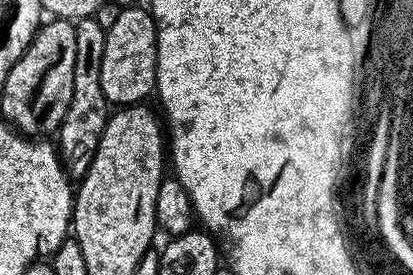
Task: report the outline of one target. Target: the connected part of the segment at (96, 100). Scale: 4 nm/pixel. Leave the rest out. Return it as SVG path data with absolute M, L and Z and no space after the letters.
M92 17L76 23L78 49L74 53L74 97L70 97L70 109L66 109L66 117L58 132L60 164L73 181L83 179L90 169L90 161L94 161L94 153L98 153L98 141L102 141L102 133L108 124L110 104L102 93L102 49L106 49L104 32Z

